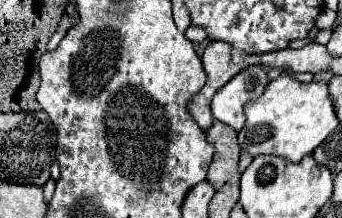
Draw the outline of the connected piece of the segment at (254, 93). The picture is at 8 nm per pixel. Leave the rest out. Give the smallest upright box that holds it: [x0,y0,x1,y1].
[212,66,270,130]

